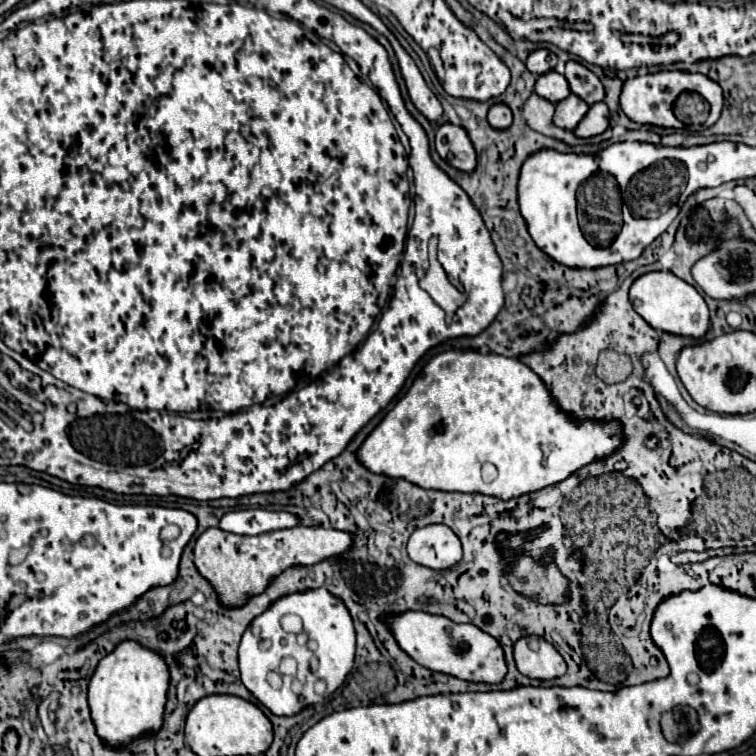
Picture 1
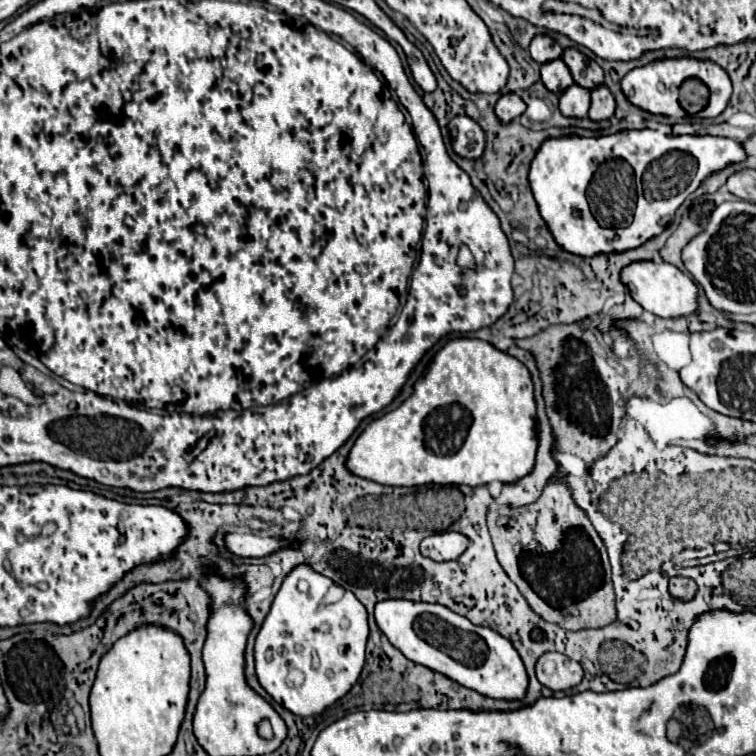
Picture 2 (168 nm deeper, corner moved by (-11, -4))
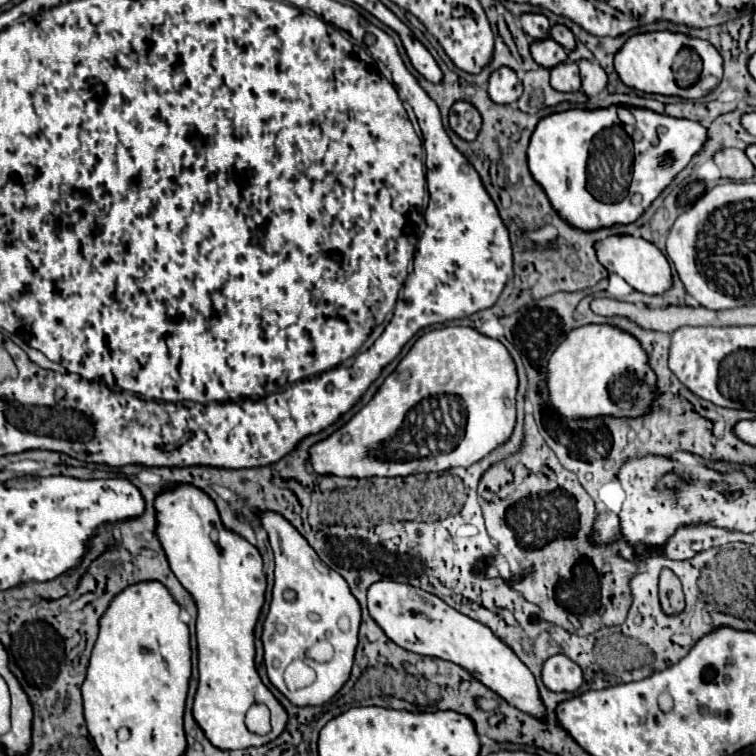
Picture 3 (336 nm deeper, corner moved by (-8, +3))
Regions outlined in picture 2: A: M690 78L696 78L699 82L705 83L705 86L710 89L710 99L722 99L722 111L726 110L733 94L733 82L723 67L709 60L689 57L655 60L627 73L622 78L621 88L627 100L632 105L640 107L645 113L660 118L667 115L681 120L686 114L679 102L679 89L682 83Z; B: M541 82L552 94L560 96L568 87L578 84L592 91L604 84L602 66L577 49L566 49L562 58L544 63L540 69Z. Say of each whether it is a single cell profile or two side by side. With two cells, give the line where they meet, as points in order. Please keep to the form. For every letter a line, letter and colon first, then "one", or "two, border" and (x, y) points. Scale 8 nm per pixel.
A: one
B: two, border (562, 58), (561, 60), (569, 70), (575, 83)

